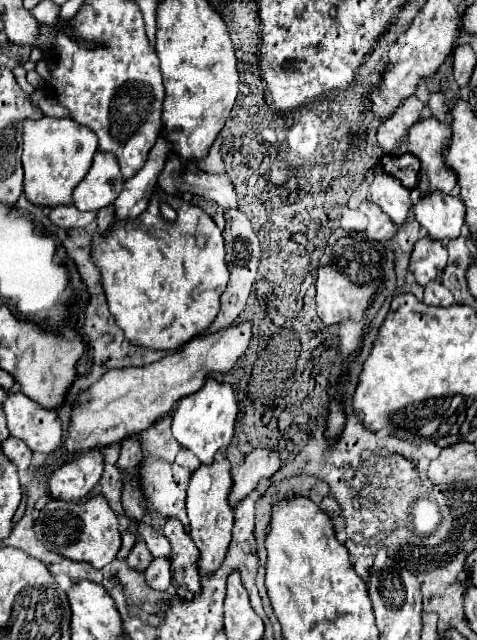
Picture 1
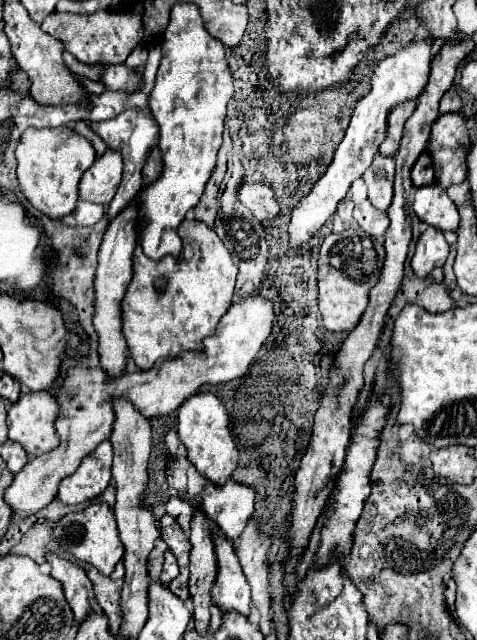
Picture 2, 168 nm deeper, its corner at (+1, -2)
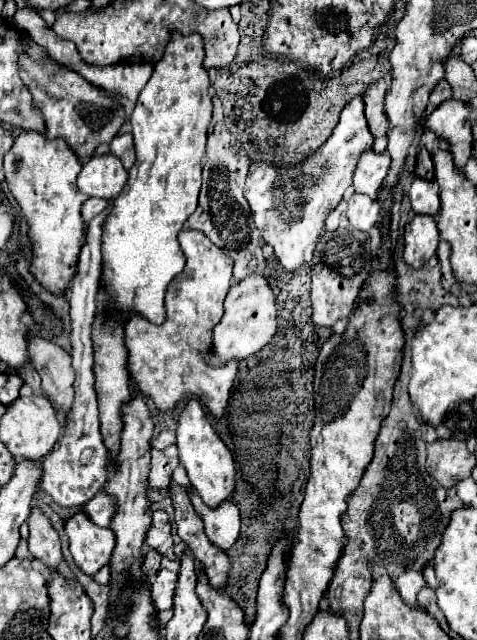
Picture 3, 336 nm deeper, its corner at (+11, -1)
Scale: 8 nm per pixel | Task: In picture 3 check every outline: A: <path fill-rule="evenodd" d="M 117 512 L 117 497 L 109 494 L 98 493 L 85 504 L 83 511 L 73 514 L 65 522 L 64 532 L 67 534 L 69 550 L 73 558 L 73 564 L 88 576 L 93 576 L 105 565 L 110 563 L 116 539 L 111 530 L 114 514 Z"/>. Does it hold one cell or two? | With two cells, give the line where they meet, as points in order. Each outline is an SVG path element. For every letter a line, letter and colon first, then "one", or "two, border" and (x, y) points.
A: two, border (84, 510), (98, 525), (110, 527)

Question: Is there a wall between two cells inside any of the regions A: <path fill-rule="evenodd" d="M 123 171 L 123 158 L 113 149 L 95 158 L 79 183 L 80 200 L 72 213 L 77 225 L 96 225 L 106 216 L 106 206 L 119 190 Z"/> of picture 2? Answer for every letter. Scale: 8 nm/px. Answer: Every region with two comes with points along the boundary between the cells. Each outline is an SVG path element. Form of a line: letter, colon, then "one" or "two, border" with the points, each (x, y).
A: two, border (80, 200), (99, 202), (106, 205)

